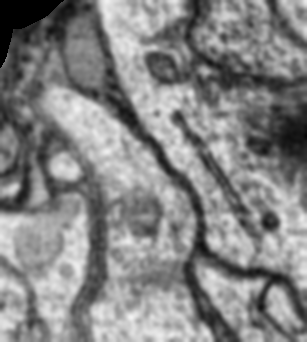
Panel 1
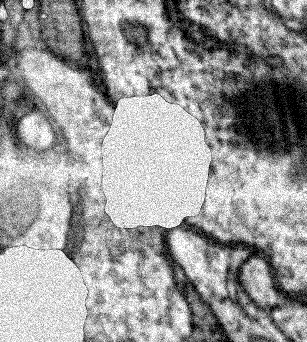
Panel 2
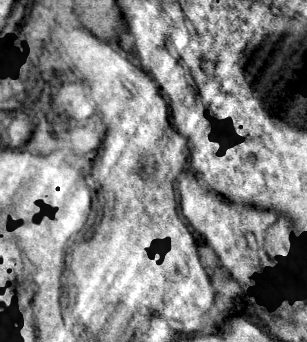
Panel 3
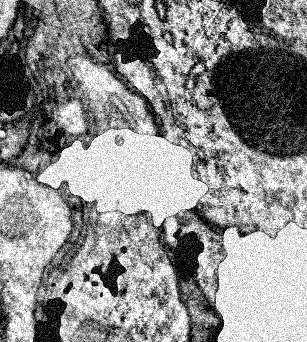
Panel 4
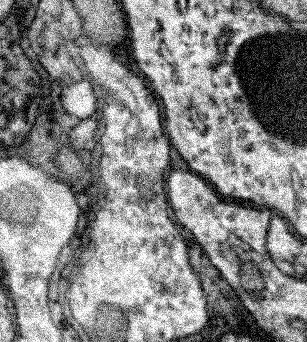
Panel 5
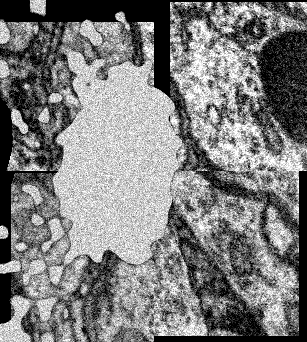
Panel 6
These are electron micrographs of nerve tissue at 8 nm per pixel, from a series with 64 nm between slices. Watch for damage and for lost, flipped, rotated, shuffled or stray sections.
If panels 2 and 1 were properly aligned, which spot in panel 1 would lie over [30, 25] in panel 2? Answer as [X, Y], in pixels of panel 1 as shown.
[55, 62]

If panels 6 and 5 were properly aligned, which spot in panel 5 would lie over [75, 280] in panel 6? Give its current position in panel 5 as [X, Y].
[56, 260]

